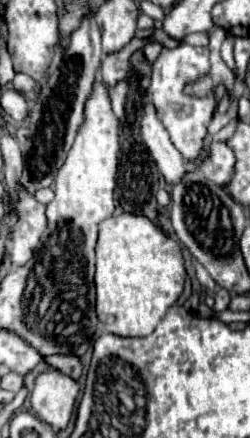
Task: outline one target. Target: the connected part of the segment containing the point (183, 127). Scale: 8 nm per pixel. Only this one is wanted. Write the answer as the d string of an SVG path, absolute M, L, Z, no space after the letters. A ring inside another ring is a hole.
M180 42L176 48L162 48L160 56L152 66L152 84L150 84L152 104L156 108L160 122L166 126L172 144L186 160L196 160L202 156L206 128L216 110L216 102L200 102L200 98L186 94L184 88L186 84L206 76L208 70L210 70L208 48L196 48L186 42Z

